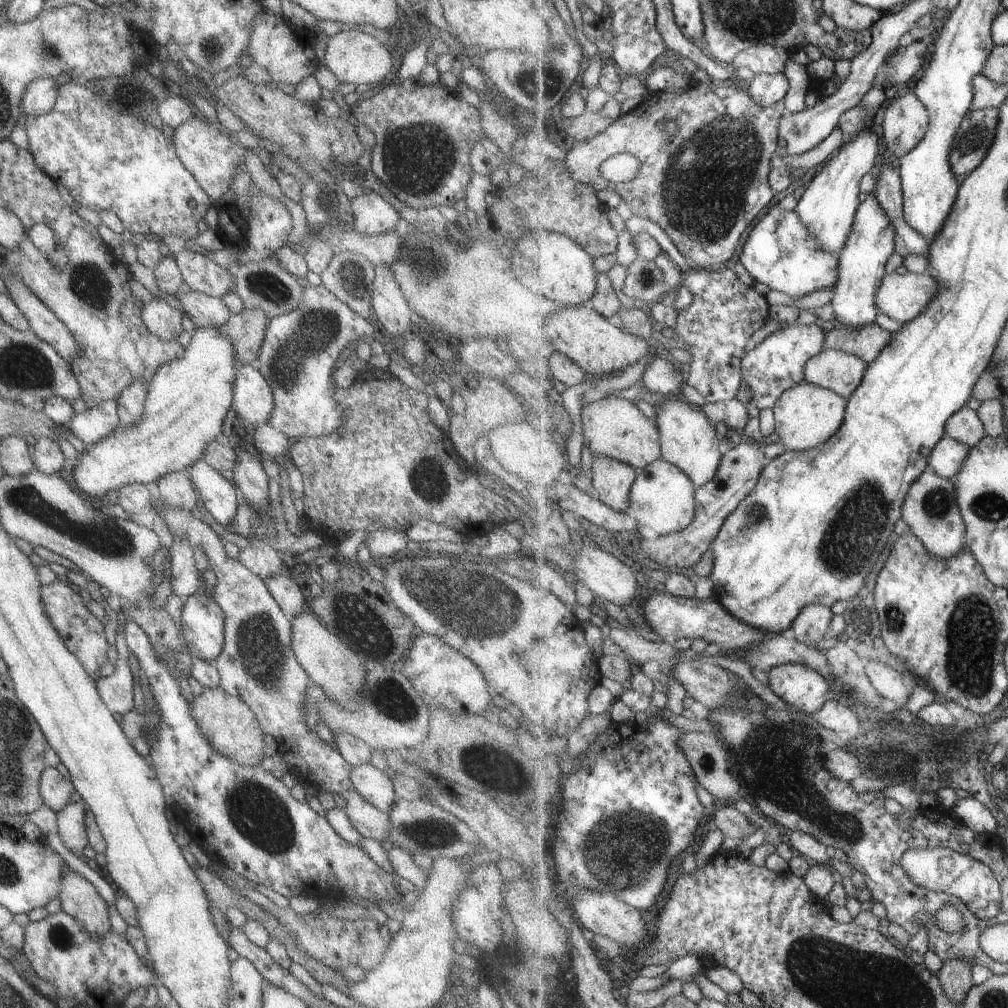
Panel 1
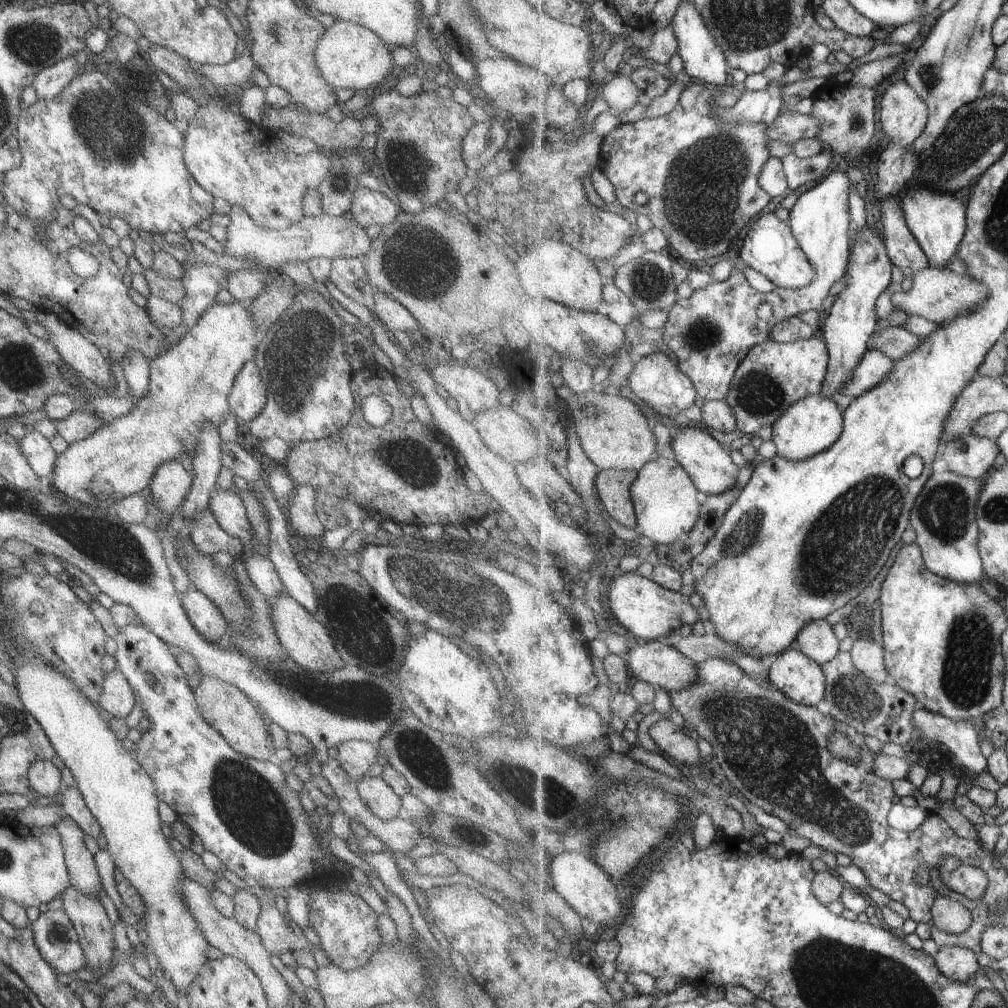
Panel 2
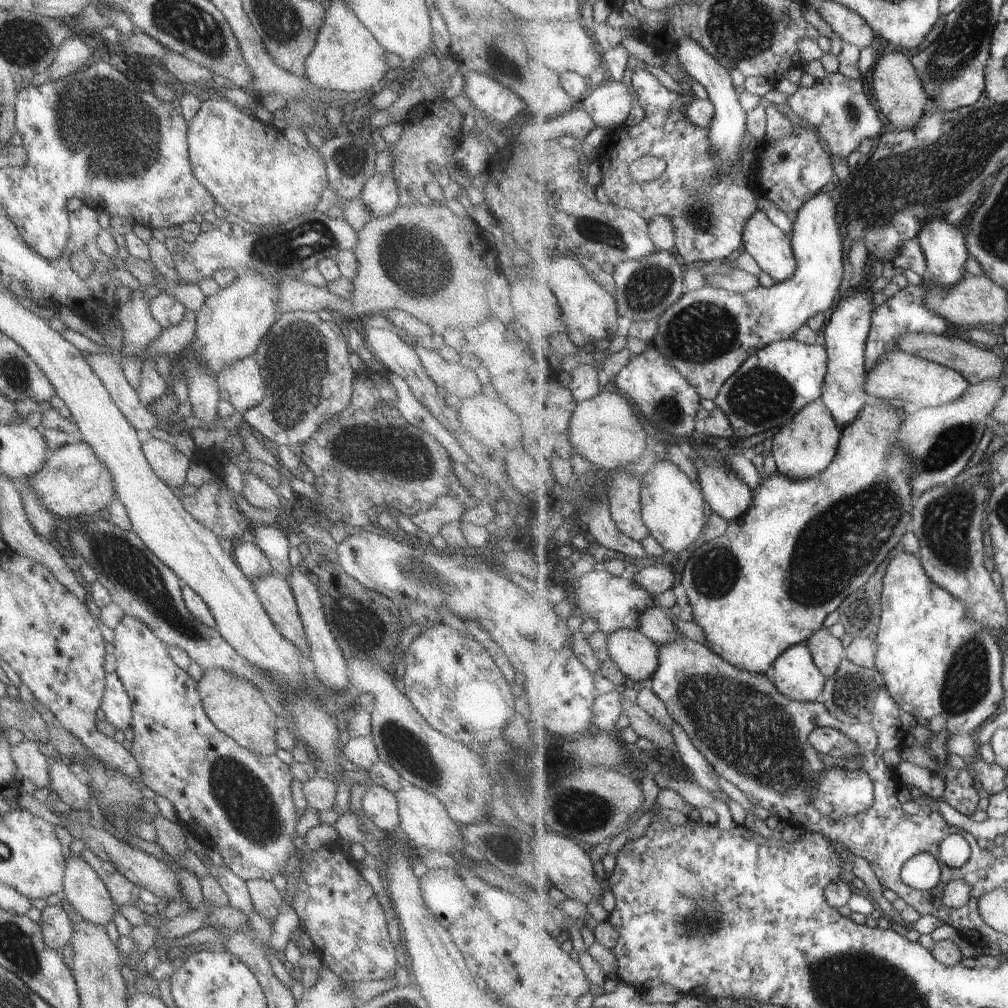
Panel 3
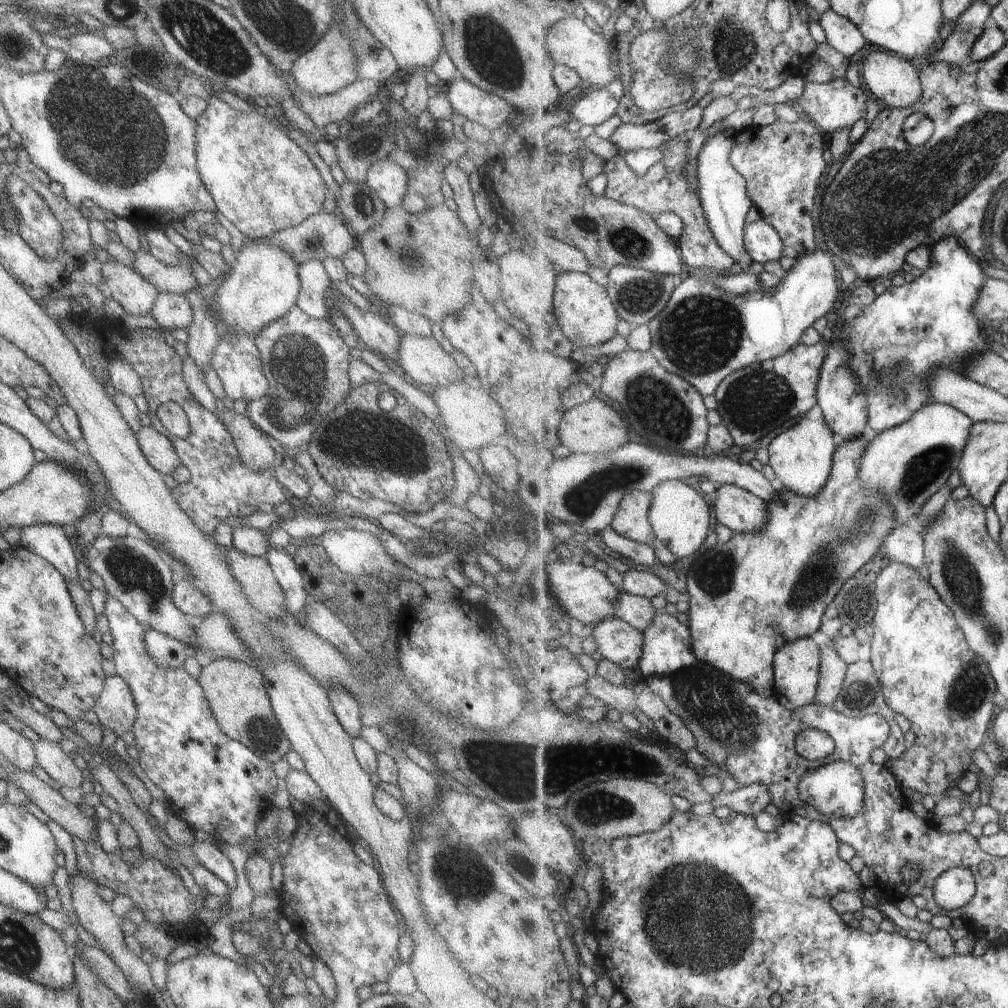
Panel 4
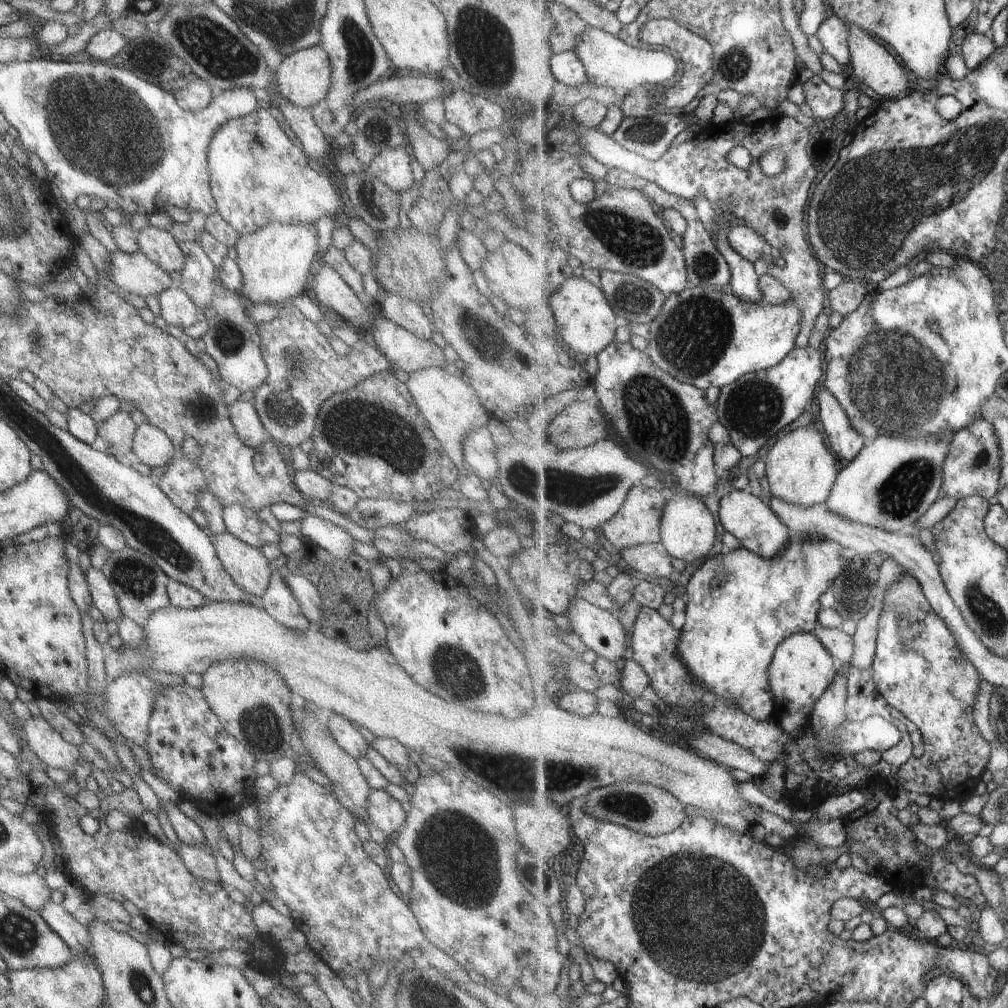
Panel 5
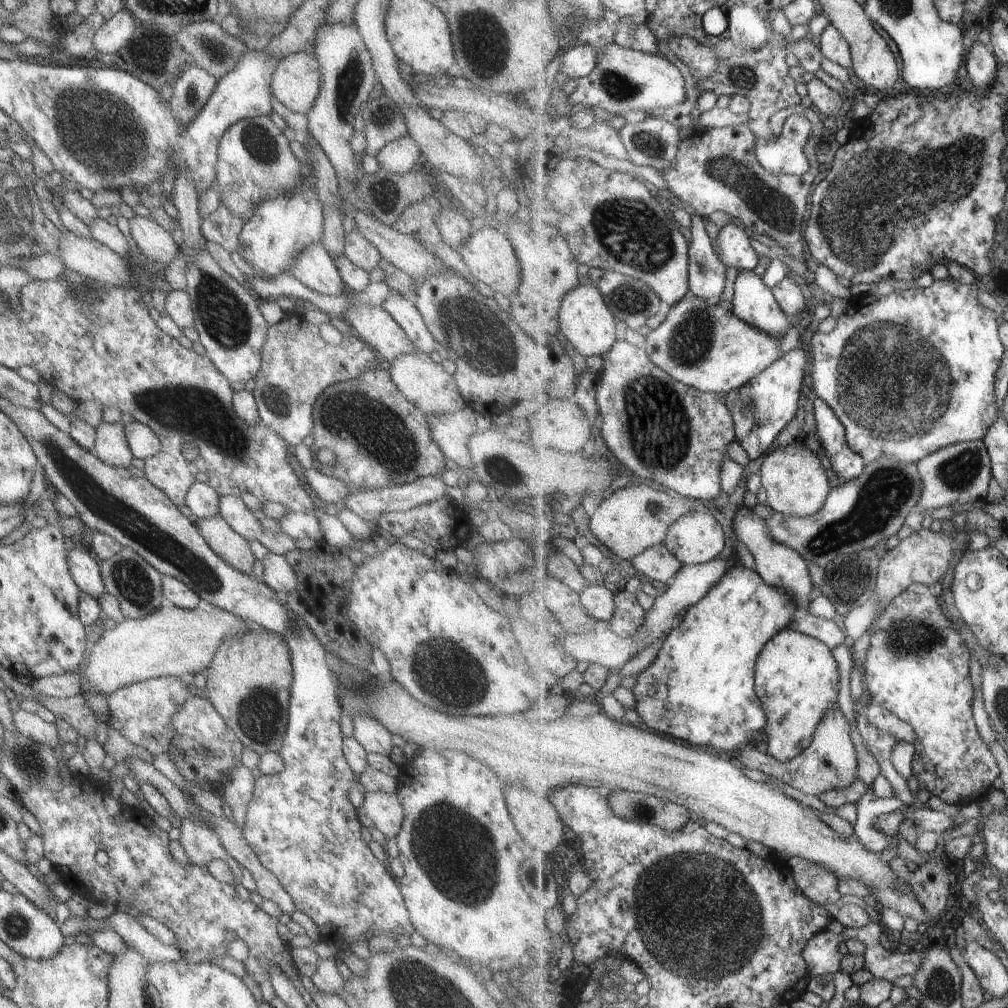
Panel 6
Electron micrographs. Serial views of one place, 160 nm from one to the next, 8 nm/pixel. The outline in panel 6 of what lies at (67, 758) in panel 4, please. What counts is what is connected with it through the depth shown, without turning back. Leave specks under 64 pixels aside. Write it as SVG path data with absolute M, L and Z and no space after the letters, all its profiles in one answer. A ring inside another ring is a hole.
M20 708L12 712L13 726L21 736L31 739L35 744L48 746L51 750L61 744L55 725L43 721L35 713L28 713Z

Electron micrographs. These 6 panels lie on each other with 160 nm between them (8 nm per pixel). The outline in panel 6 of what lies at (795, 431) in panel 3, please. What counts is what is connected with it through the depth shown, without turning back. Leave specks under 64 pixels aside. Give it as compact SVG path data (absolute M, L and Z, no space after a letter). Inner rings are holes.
M800 438L780 446L763 458L760 473L762 486L767 494L767 503L775 512L806 517L816 515L824 507L834 486L834 478L825 472L819 456Z

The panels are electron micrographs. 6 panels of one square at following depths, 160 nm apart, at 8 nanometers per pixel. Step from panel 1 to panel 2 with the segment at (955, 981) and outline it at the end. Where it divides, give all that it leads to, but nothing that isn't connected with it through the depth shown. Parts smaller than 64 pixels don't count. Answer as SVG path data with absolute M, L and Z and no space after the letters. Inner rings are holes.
M941 947L938 949L934 960L940 971L949 980L959 981L963 985L974 982L973 978L977 974L977 970L982 968L977 955L965 947Z

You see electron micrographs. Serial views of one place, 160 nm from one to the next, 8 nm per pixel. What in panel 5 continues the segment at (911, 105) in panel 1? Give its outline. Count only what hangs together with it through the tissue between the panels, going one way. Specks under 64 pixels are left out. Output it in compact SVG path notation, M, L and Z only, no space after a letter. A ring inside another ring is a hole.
M847 20L846 23L850 26L848 43L852 52L852 69L869 93L879 100L884 100L897 99L901 92L909 90L911 78L907 76L901 62L889 52L889 48L885 44L881 44L875 35L859 28L856 23L849 23Z

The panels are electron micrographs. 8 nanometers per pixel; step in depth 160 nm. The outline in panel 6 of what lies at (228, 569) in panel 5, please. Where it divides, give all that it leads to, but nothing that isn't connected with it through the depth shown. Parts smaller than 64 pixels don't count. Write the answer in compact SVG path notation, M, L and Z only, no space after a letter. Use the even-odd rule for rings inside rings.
M218 514L193 522L205 544L208 544L225 564L246 575L251 574L251 566L256 558L249 550L249 542L229 528Z

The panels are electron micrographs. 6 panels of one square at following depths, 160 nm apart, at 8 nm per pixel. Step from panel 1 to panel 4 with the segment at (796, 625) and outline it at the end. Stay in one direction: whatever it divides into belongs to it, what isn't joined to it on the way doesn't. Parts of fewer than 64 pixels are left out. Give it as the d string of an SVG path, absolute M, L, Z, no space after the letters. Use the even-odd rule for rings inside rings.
M831 640L820 645L820 651L820 687L814 702L834 708L837 697L842 693L841 689L847 676L849 664L840 655L836 644Z

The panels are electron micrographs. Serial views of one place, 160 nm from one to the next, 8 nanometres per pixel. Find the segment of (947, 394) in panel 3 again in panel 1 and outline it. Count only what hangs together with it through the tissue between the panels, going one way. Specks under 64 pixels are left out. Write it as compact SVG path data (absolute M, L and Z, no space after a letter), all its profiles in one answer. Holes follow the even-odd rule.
M827 349L815 355L805 369L805 382L833 389L849 399L863 382L869 363L856 356Z

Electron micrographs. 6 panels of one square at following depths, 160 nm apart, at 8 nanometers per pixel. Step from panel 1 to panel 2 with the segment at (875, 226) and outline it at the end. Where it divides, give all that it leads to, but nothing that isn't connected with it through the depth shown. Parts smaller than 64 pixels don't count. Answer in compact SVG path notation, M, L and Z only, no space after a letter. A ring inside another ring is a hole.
M866 226L857 231L857 237L850 250L850 263L845 276L846 287L834 300L822 328L824 330L823 338L828 345L830 356L828 374L825 380L825 394L836 400L841 406L846 407L852 401L852 396L847 395L844 388L848 387L848 380L852 377L852 370L863 359L864 354L868 351L868 342L871 340L873 333L878 330L880 318L877 317L877 312L875 311L877 310L877 298L889 288L889 284L893 281L892 272L895 267L889 256L884 237L881 238L875 229Z

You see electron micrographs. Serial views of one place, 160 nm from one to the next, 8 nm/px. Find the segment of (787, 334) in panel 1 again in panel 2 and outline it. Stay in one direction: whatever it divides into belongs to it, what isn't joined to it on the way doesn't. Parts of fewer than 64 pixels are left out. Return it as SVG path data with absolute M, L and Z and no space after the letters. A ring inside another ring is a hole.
M812 336L789 342L767 340L749 351L737 369L726 400L738 420L738 430L750 437L767 426L775 424L796 400L807 395L825 392L830 356L828 345Z

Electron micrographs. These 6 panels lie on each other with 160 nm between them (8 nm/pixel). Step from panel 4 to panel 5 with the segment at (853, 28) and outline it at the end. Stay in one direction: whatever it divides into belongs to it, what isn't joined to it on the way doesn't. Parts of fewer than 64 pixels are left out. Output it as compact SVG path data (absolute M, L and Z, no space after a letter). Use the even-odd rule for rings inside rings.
M839 15L827 17L819 27L817 36L824 44L825 52L841 65L852 62L852 52L848 43L850 26Z

